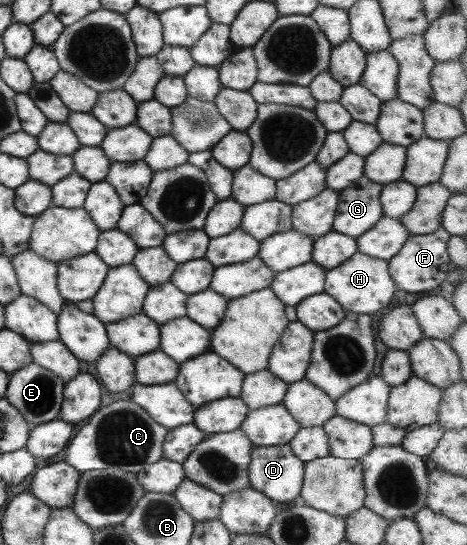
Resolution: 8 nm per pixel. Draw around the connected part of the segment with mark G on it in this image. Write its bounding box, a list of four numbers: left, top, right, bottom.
[332,175,383,238]

